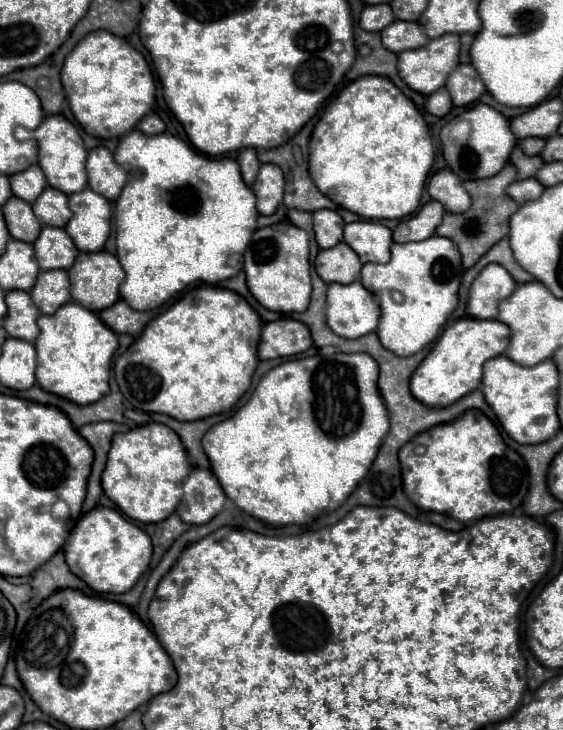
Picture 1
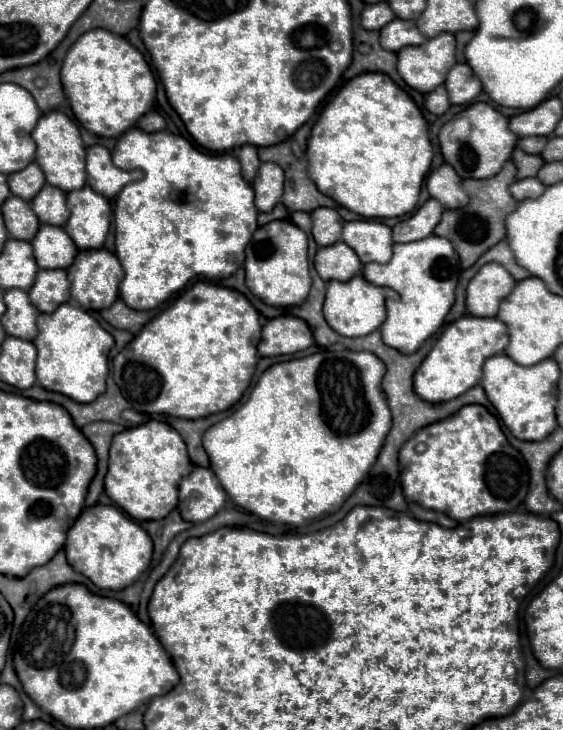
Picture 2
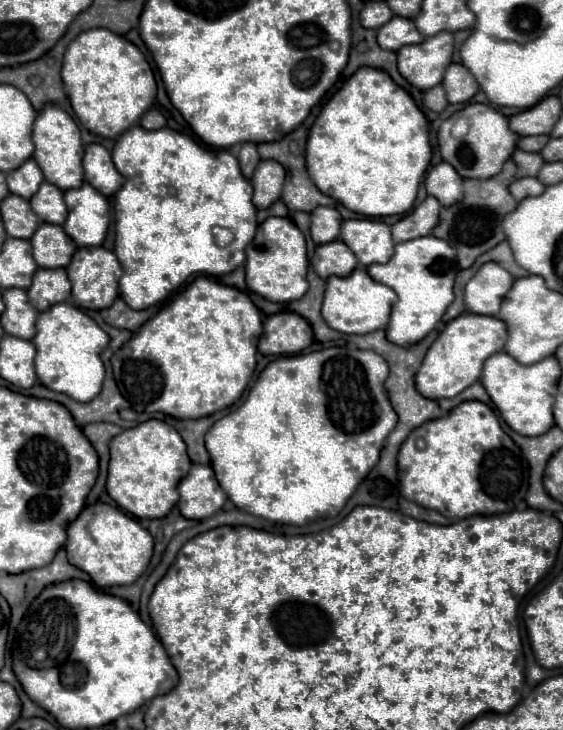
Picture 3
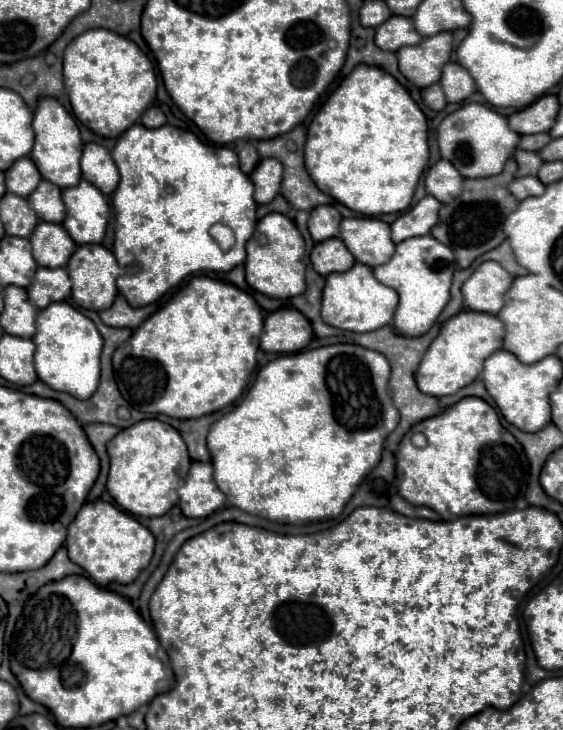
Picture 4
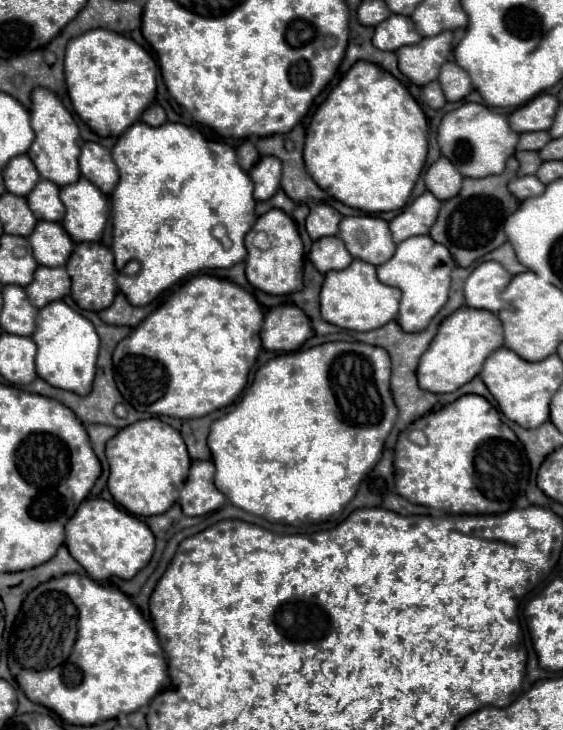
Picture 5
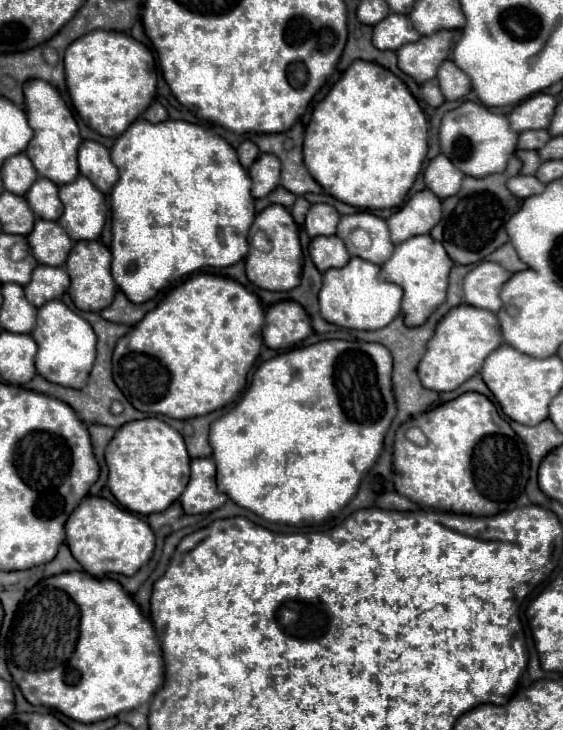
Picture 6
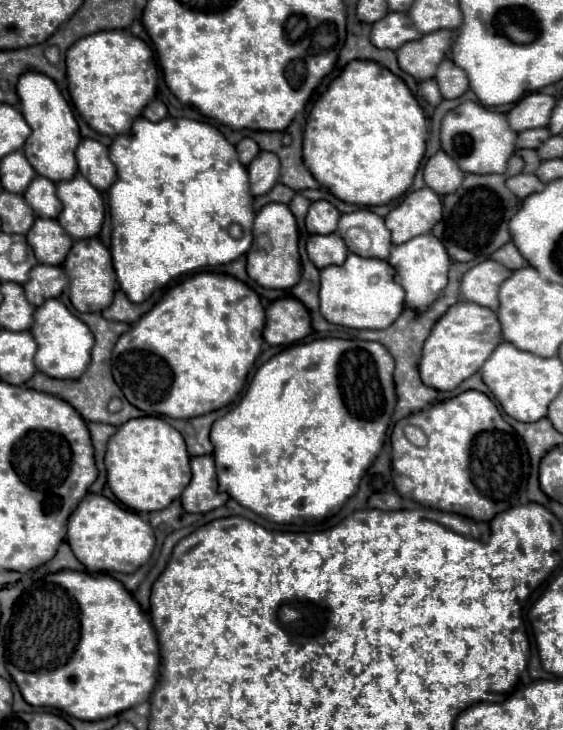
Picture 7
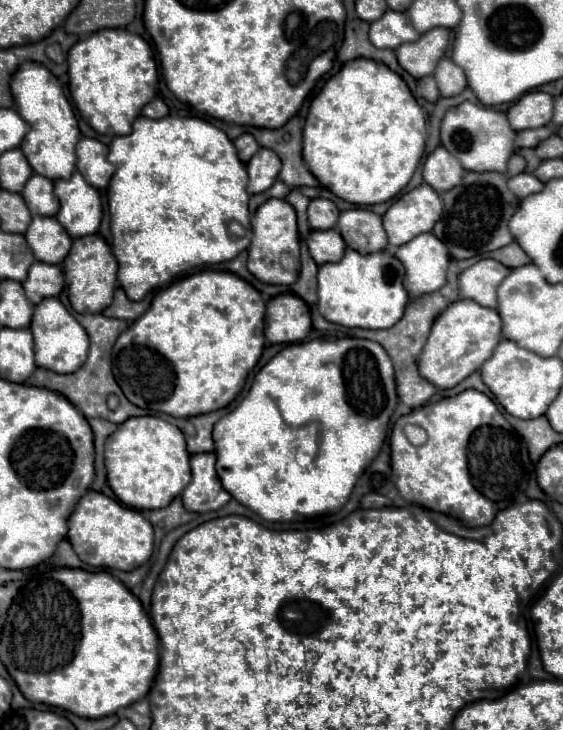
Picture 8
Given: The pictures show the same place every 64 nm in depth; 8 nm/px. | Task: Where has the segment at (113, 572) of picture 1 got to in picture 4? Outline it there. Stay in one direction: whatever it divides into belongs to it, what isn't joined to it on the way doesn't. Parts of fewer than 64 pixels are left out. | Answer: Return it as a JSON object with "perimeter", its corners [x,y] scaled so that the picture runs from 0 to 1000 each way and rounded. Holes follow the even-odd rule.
{"perimeter":[[[171,685],[153,688],[135,712],[121,721],[117,753],[124,767],[149,778],[171,803],[185,805],[199,797],[231,800],[266,773],[274,759],[274,734],[238,707],[224,704],[202,690]]]}

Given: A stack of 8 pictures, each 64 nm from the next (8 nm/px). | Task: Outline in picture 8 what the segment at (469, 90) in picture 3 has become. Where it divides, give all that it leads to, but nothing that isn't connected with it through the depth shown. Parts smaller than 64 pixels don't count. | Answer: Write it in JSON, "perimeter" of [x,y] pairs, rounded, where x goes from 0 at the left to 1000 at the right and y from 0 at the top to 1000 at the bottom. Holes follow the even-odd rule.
{"perimeter":[[[799,79],[782,82],[782,88],[774,90],[771,107],[778,112],[782,129],[785,132],[810,132],[828,121],[828,101],[817,90],[810,90]]]}

